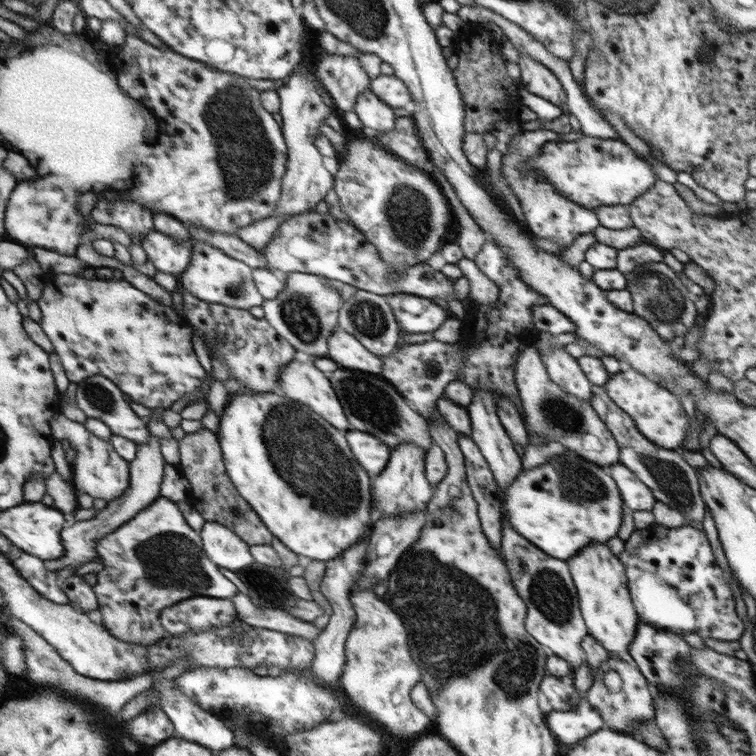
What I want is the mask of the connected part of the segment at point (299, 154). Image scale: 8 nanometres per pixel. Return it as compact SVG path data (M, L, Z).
M302 69L302 73L294 73L287 81L286 86L279 90L283 100L282 112L284 132L290 148L290 162L288 173L284 177L284 198L280 201L280 208L274 216L286 214L300 214L305 210L314 209L316 204L333 188L334 176L327 170L323 162L323 153L316 148L318 128L324 118L330 115L330 108L322 102L320 94L312 84L312 71Z

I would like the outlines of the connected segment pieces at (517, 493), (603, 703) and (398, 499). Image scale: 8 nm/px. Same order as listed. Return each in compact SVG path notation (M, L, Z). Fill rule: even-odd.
M574 450L564 452L562 456L536 468L520 471L512 485L508 485L502 498L504 514L510 526L514 526L516 531L524 538L530 539L540 550L565 561L571 560L576 553L592 544L592 541L606 543L610 538L617 536L622 525L622 509L626 506L622 492L608 469L590 462Z
M609 657L608 660L602 661L600 667L594 670L591 687L584 694L584 698L598 709L598 713L605 720L604 726L606 728L612 728L614 731L626 733L627 735L637 736L634 734L634 728L632 728L630 720L652 720L652 716L654 716L652 696L650 696L650 692L646 688L644 674L640 674L638 668L634 668L628 662L616 657ZM610 670L618 672L618 676L622 678L622 688L620 688L622 692L616 692L616 694L608 692L608 686L604 684L604 674L610 672Z
M404 442L398 447L391 449L390 464L379 475L374 476L371 482L374 482L374 487L371 492L376 506L379 507L378 514L382 517L396 517L396 515L402 515L402 513L414 513L420 509L426 509L431 498L434 496L434 487L431 485L431 481L427 478L427 451L422 449L420 445L416 445L414 442Z

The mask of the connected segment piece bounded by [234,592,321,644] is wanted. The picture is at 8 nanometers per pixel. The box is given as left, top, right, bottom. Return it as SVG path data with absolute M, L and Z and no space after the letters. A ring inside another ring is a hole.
M240 592L236 598L236 606L240 610L242 620L246 620L252 626L262 629L284 631L286 634L296 634L300 638L306 638L308 642L314 644L314 640L320 634L320 628L316 628L313 623L304 622L291 612L286 610L274 610L274 608L260 608L252 602L252 598L244 592Z

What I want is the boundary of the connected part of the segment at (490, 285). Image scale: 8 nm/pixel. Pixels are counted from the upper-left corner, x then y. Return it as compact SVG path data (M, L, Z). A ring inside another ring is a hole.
M466 257L457 262L463 276L470 281L469 297L479 305L493 306L499 299L499 288L496 284L482 274L477 264Z

